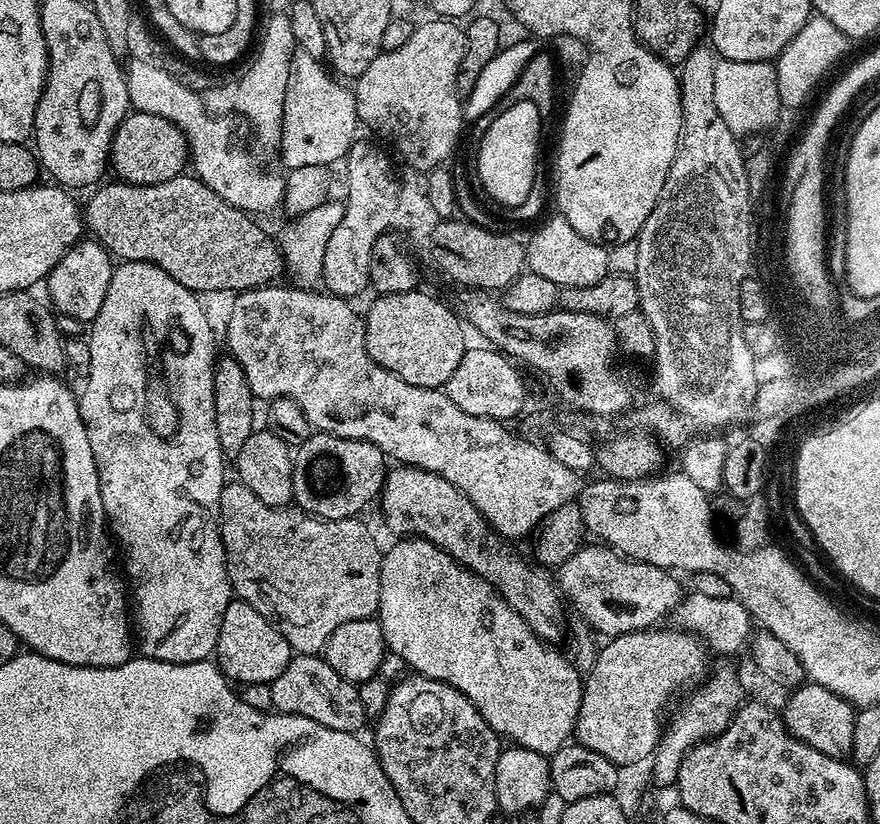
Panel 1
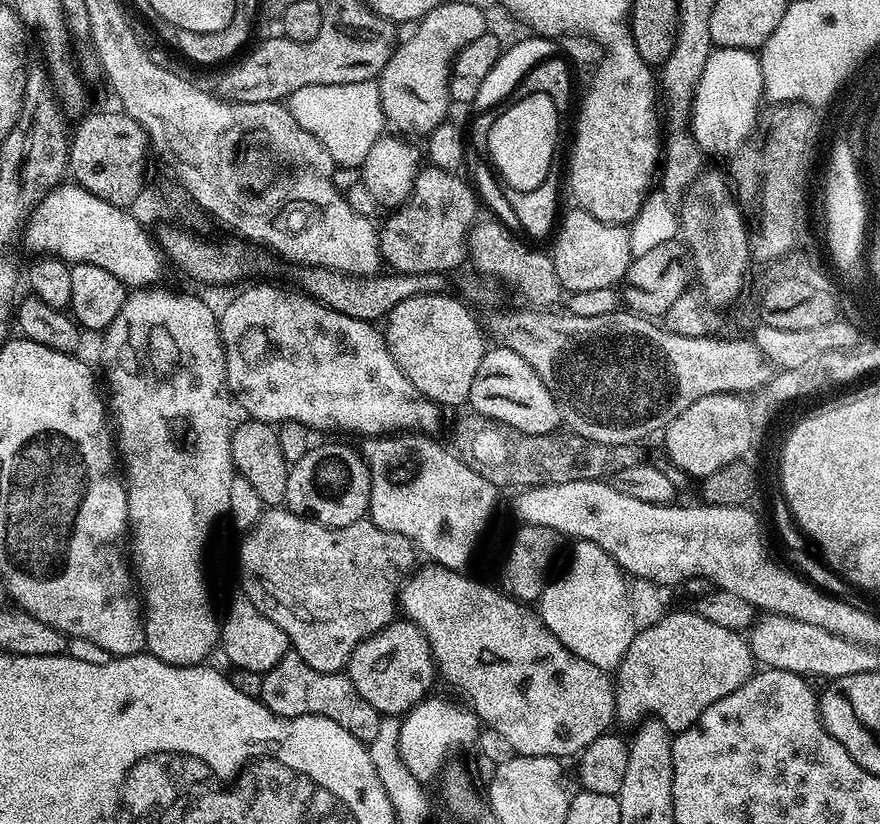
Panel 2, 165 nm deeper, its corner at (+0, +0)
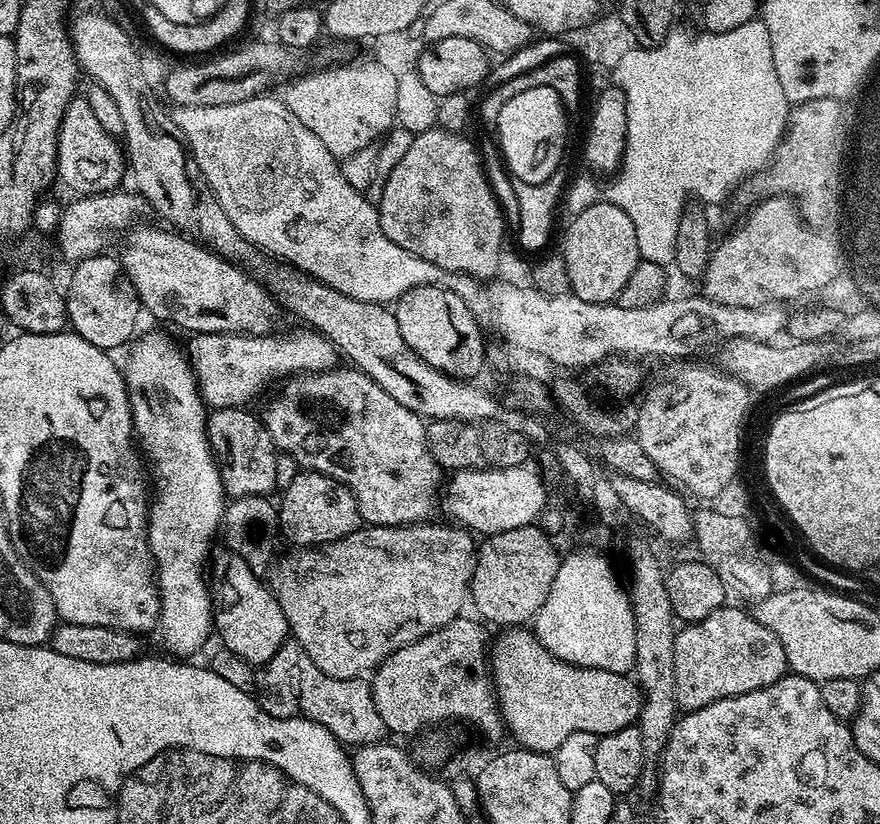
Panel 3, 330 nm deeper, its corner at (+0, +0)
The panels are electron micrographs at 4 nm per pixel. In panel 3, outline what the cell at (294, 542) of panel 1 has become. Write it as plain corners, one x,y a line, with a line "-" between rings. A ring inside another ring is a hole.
417,522
398,528
361,526
333,544
292,550
296,552
275,561
270,587
278,606
282,606
282,614
286,614
291,639
310,654
322,674
343,680
363,677
390,658
394,650
418,642
418,638
444,628
463,613
460,611
472,587
477,541
472,541
473,533
463,526
443,528
432,523

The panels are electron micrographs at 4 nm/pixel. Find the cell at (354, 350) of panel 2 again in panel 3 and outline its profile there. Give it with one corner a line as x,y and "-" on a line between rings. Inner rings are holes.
315,330
303,331
277,331
266,336
246,336
238,332
195,333
186,347
186,359
196,374
196,385
200,387
205,405
212,410
242,408
251,405
251,400
263,388
270,387
272,380
283,381
305,372
327,372
334,364
332,344

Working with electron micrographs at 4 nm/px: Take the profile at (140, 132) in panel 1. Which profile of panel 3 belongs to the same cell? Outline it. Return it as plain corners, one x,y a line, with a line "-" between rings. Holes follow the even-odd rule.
74,98
66,106
66,114
58,130
58,154
56,174
59,183
73,188
80,196
97,196
103,192
114,192
126,180
126,152
121,141
106,134
98,126
98,118
90,110
87,98

